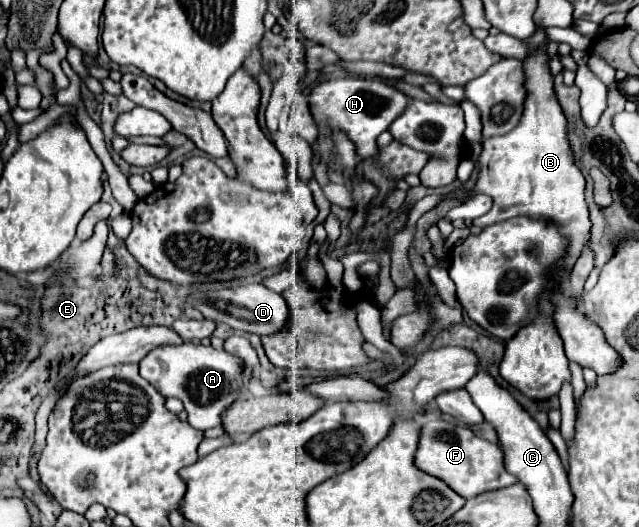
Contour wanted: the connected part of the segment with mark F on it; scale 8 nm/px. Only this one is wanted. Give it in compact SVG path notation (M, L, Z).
M441 418L427 420L419 430L419 448L415 454L415 466L425 474L443 480L463 498L473 498L477 494L499 490L515 484L515 478L503 470L503 452L497 444L479 438L469 428L463 428Z

